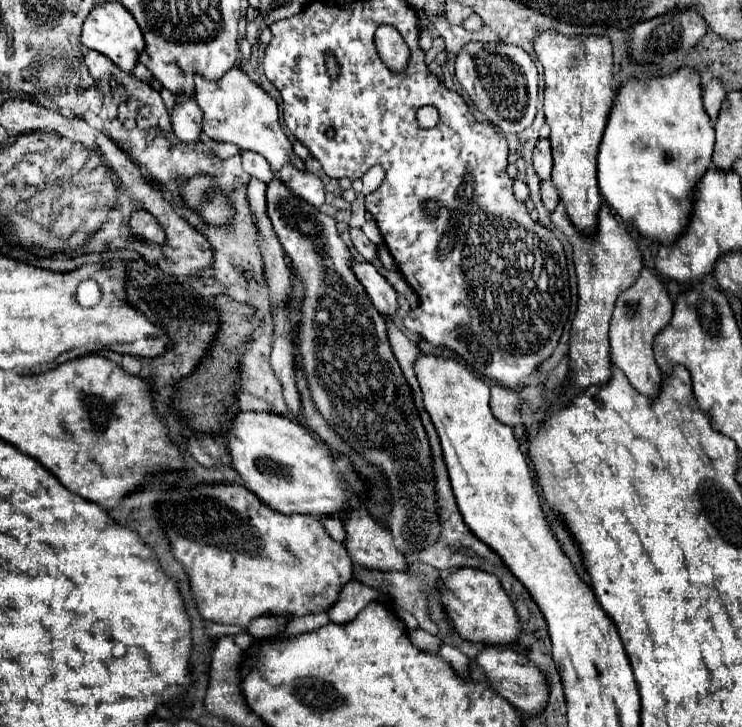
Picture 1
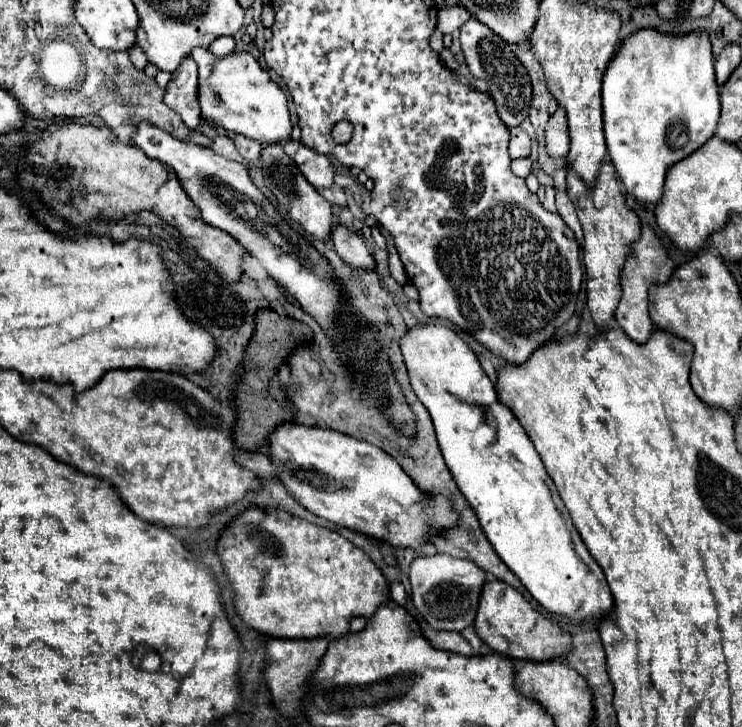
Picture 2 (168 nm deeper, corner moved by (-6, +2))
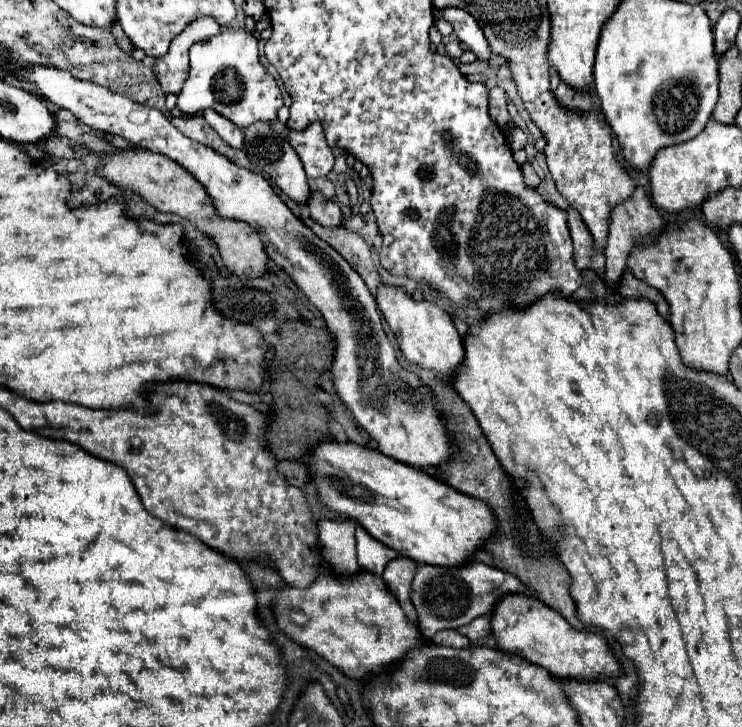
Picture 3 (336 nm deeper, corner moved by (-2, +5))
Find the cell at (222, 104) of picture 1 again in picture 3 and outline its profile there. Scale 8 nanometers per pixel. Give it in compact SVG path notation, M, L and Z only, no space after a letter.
M223 30L209 40L197 42L191 46L189 58L191 72L179 92L177 104L181 112L195 114L211 108L239 128L247 128L255 122L277 120L277 112L283 106L283 96L275 78L261 66L257 38L249 30Z

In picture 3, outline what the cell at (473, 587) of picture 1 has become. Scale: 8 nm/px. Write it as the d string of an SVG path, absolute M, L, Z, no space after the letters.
M507 594L495 602L491 612L491 634L503 652L517 654L537 666L543 666L553 676L593 680L605 674L605 678L619 674L619 662L609 652L603 636L593 632L579 632L567 624L559 612L527 594Z

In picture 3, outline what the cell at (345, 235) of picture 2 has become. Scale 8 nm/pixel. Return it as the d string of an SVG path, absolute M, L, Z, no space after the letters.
M311 194L307 206L311 210L311 218L317 224L323 224L325 228L335 228L343 224L343 212L333 200L325 200L321 194Z

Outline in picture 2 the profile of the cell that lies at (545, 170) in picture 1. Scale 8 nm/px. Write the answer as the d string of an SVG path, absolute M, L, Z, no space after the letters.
M559 107L545 129L545 141L547 151L553 157L565 157L569 153L569 129L567 129L567 113L563 107Z

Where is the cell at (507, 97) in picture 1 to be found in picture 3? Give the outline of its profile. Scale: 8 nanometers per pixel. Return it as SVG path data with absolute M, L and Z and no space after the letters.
M445 8L445 10L435 10L435 16L443 16L453 24L459 42L463 42L477 56L477 60L489 62L493 52L487 44L487 38L483 36L483 30L479 28L477 20L469 12L461 8Z

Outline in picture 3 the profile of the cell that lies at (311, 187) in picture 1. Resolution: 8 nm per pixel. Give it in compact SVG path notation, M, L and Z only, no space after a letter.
M277 120L271 128L279 132L287 142L291 142L309 178L321 178L333 170L333 150L325 142L321 124L311 124L303 132L293 132Z

